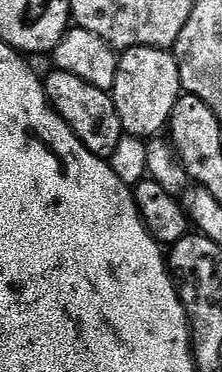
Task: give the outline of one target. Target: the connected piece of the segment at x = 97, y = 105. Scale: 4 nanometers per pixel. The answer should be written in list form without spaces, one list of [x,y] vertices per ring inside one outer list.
[[[51,70],[51,73],[45,76],[43,89],[46,90],[47,100],[55,109],[55,113],[75,131],[79,141],[93,155],[111,157],[113,150],[117,150],[117,142],[121,142],[121,138],[125,135],[111,93],[97,86],[89,86],[89,82],[77,78],[77,74],[58,70]]]

